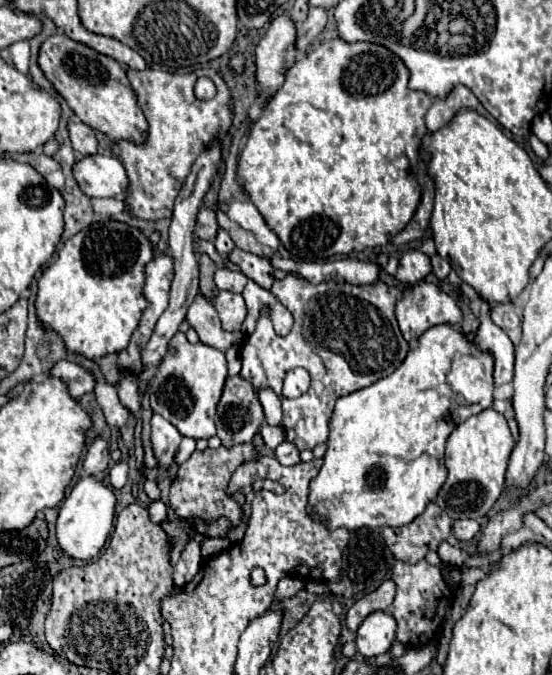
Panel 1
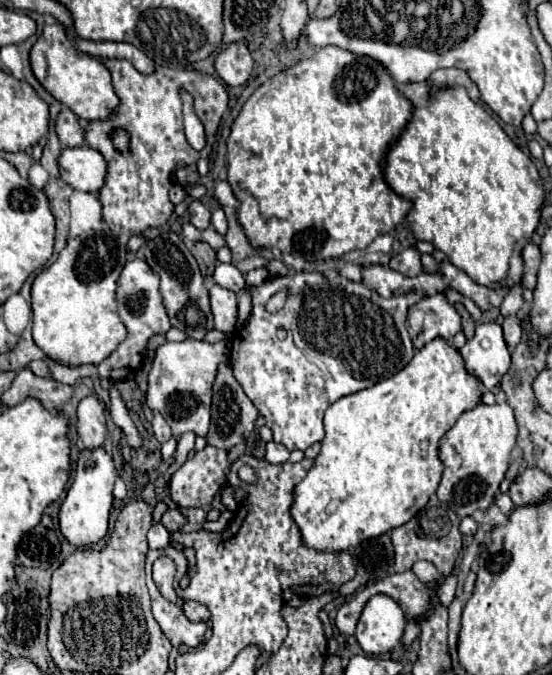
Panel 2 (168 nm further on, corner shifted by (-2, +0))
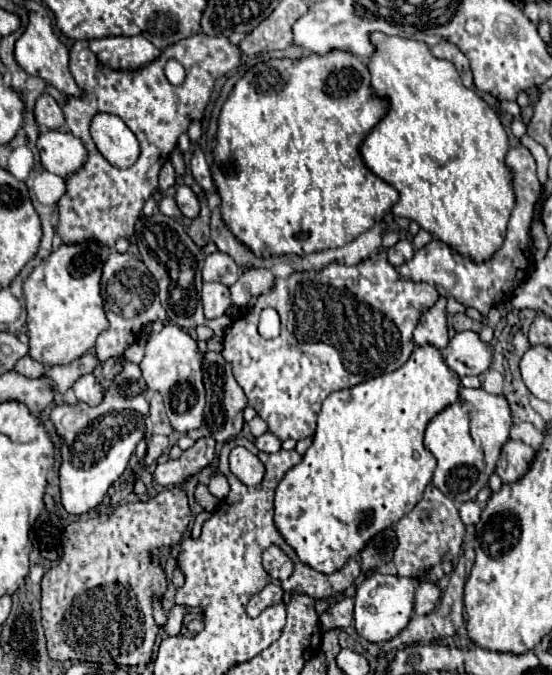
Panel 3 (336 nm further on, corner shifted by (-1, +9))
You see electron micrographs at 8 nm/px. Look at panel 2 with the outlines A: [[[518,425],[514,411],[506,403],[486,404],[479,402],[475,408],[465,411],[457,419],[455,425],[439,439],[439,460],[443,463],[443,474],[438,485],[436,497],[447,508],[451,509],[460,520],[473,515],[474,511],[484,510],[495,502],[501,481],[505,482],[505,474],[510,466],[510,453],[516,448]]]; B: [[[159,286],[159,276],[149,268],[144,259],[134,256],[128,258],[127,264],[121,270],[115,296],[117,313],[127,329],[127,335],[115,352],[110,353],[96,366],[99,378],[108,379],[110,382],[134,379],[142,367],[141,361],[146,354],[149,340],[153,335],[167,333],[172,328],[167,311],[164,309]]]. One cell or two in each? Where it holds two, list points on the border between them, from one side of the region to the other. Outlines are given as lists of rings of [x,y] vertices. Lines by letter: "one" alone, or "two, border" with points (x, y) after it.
A: one
B: one

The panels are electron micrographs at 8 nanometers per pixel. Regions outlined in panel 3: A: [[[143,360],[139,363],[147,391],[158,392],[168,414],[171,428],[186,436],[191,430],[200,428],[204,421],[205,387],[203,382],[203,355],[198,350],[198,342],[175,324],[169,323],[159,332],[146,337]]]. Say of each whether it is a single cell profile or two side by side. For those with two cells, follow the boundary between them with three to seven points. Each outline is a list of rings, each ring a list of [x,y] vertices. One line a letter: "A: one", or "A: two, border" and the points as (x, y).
A: one

